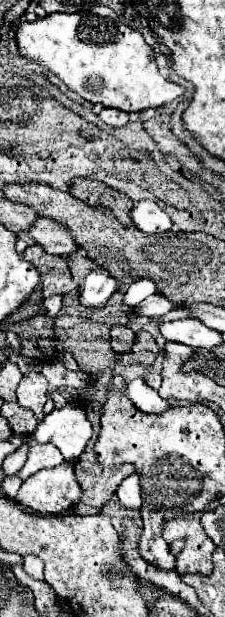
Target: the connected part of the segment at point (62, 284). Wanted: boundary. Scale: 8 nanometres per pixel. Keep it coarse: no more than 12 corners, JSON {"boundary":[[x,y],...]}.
{"boundary":[[38,243],[24,259],[40,269],[44,297],[78,287],[66,257],[50,255]]}

